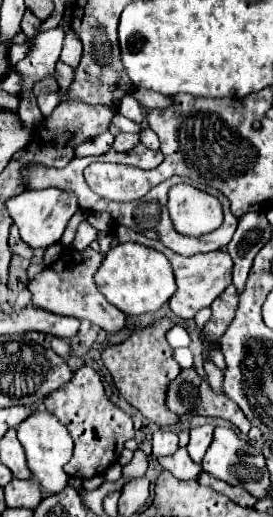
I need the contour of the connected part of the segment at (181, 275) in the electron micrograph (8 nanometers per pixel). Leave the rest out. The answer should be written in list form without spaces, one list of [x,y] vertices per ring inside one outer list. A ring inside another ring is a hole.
[[[116,225],[114,227],[114,233],[116,233],[116,239],[118,241],[136,241],[140,245],[146,245],[146,247],[152,247],[152,249],[158,249],[160,253],[164,253],[172,267],[174,267],[174,277],[176,277],[176,285],[180,287],[174,297],[170,299],[170,309],[180,317],[180,319],[194,319],[194,315],[202,309],[202,307],[210,307],[210,303],[232,283],[232,267],[234,267],[234,261],[228,253],[222,253],[222,251],[210,251],[210,253],[198,253],[198,255],[192,255],[192,257],[182,257],[182,255],[176,255],[174,251],[170,251],[168,247],[164,247],[162,242],[158,239],[149,239],[138,235],[136,231],[130,231],[122,225]]]

